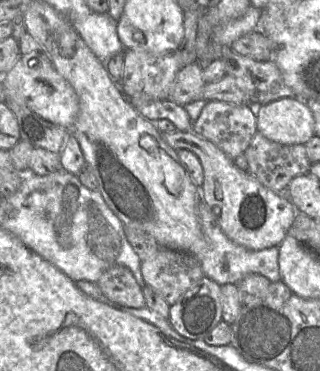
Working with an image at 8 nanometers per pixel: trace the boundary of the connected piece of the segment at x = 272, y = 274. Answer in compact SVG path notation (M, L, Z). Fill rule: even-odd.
M202 200L197 207L199 224L206 240L206 253L200 257L200 265L204 276L218 285L238 284L249 274L258 274L271 282L281 280L278 264L279 248L277 246L253 251L230 241L217 224L211 208Z

